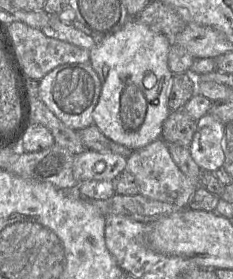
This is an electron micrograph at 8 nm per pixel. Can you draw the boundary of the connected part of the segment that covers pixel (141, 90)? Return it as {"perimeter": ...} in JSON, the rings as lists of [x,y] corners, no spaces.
{"perimeter":[[[130,17],[121,29],[119,29],[108,37],[97,40],[97,44],[89,50],[89,62],[94,71],[98,74],[101,81],[101,93],[98,99],[98,103],[92,113],[93,122],[107,138],[125,146],[130,150],[142,148],[148,145],[149,143],[157,140],[158,138],[161,138],[162,124],[171,111],[168,106],[168,95],[171,85],[171,79],[173,76],[173,73],[168,67],[168,53],[170,46],[171,38],[150,28],[146,24],[140,22],[136,17]]]}

